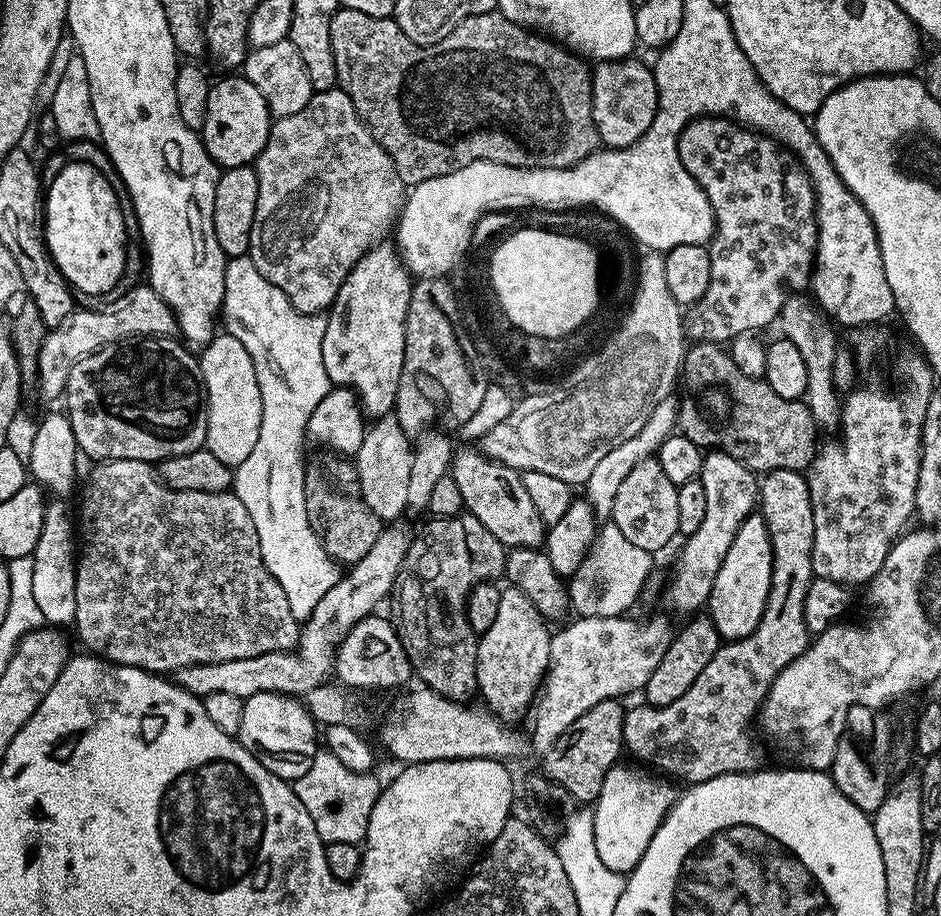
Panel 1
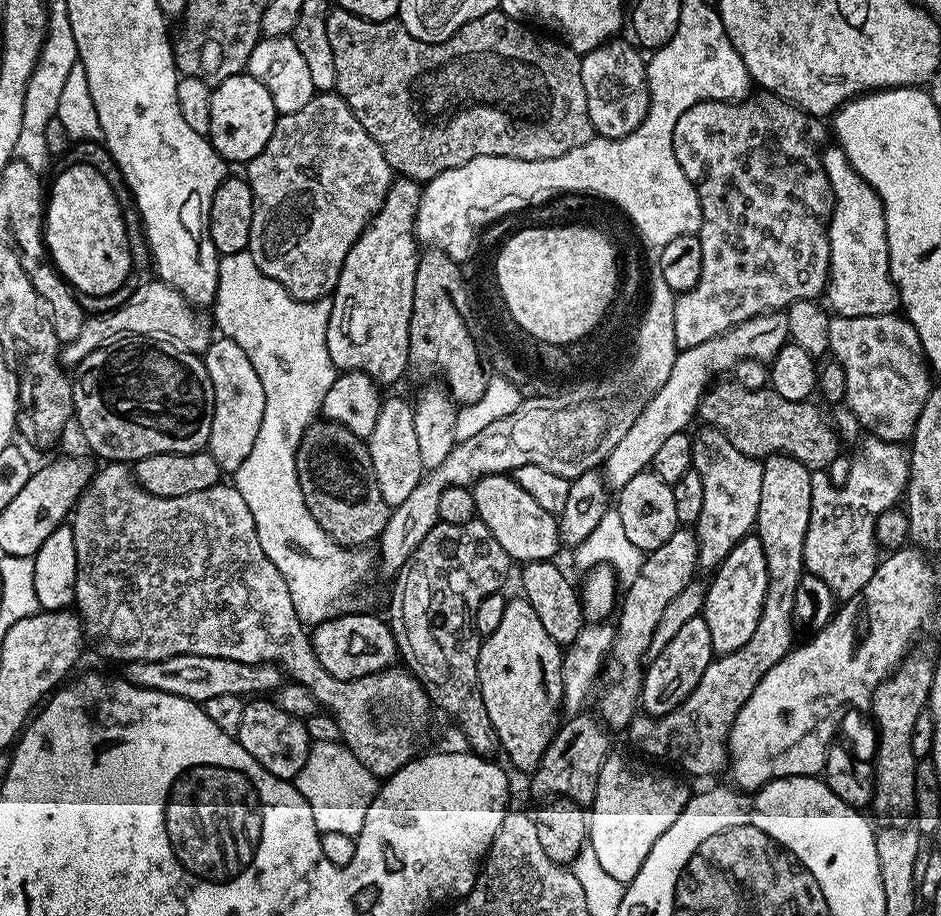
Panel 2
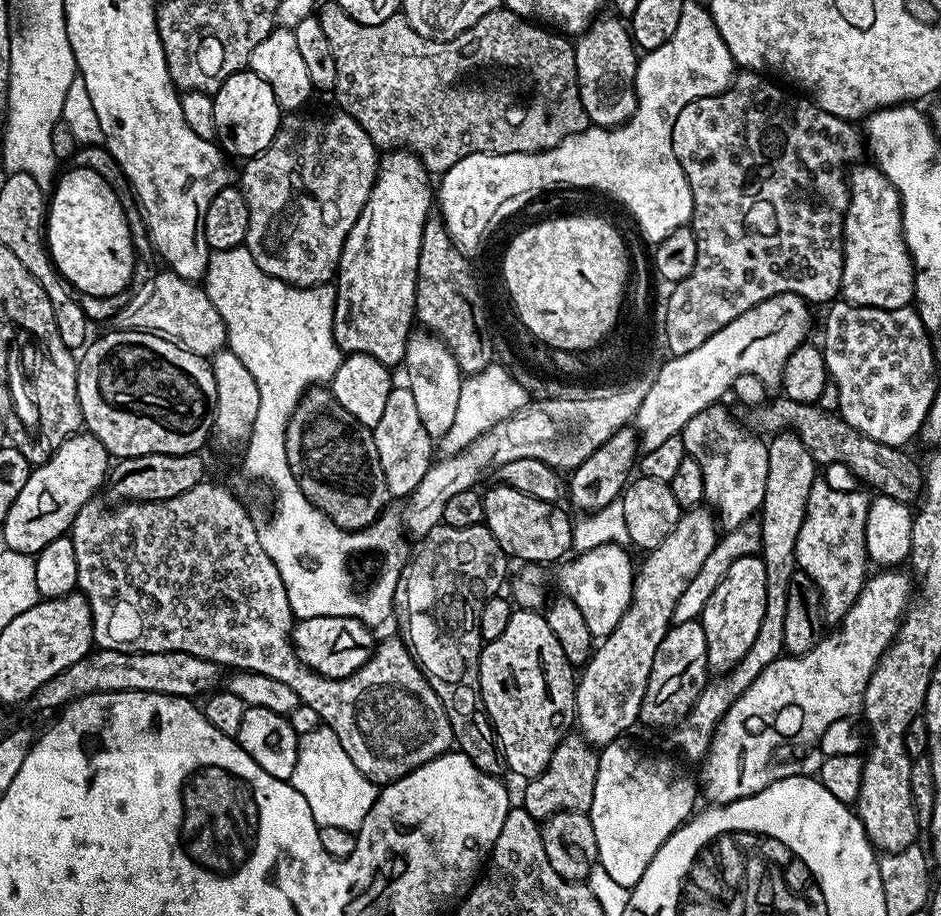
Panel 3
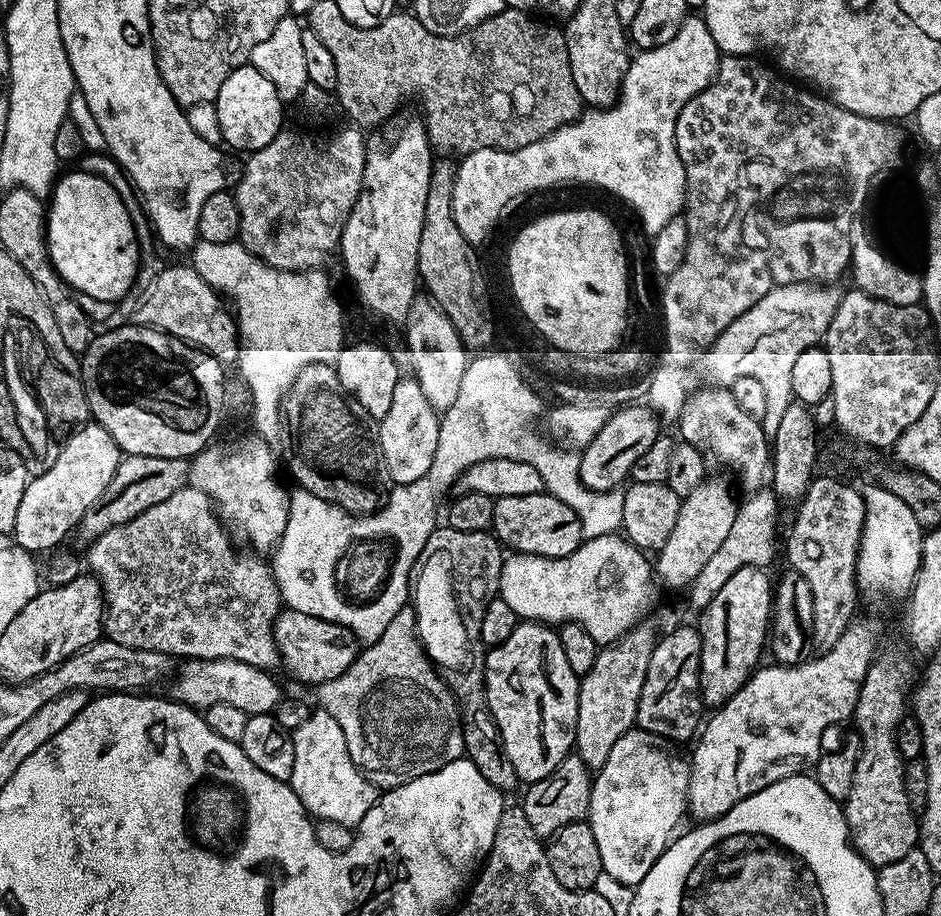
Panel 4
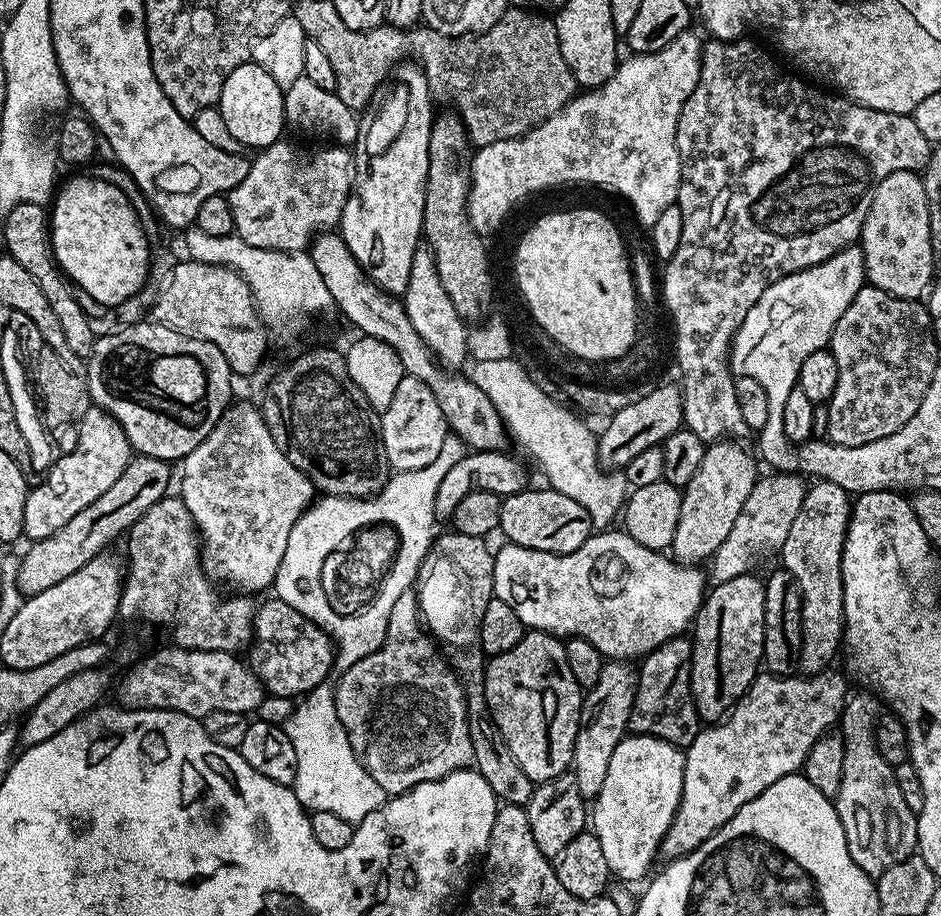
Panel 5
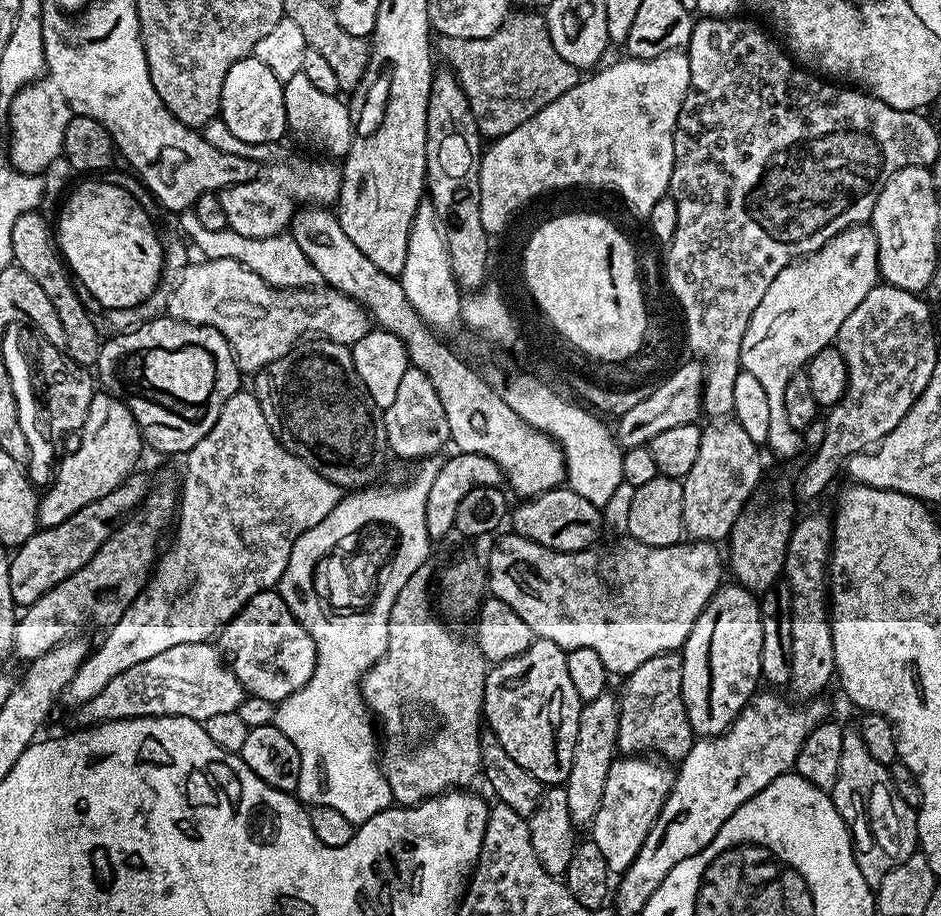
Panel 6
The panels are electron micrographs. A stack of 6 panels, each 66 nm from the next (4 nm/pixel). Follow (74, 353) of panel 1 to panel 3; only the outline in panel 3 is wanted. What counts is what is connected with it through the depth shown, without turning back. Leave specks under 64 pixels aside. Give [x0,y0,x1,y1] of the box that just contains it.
[114,270,228,358]

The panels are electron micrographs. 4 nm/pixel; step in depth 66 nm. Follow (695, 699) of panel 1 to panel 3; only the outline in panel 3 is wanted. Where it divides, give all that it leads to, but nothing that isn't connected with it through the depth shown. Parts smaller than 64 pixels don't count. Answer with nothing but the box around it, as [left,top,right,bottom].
[667,430,818,761]

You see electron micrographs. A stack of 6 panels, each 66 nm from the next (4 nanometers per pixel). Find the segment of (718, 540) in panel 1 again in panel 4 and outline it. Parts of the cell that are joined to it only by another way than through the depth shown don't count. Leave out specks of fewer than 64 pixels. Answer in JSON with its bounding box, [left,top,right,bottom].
[679,386,770,490]

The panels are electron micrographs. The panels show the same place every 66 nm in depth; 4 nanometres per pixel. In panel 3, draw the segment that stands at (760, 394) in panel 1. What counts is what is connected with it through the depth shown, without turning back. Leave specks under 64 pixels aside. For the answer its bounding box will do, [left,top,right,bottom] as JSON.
[755,398,924,506]

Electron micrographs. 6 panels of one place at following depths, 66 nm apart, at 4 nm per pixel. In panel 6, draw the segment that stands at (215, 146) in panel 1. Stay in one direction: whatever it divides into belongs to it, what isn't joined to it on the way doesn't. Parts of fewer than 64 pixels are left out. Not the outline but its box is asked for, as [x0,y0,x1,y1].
[219,55,288,143]

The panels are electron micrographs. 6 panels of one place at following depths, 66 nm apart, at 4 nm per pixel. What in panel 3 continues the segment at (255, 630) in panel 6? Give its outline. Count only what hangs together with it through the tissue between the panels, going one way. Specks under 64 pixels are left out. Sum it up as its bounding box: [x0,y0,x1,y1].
[292,616,378,680]

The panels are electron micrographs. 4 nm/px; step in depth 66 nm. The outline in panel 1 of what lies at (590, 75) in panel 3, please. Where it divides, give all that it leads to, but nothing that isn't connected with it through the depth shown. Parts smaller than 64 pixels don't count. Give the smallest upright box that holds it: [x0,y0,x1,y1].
[591,59,658,149]

